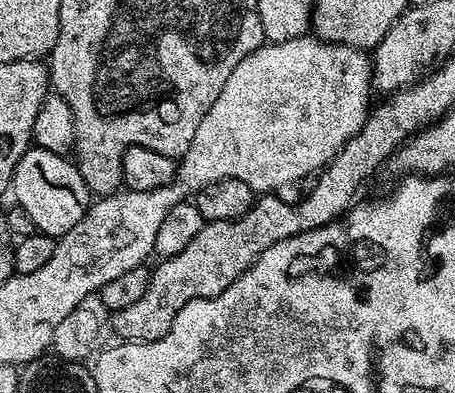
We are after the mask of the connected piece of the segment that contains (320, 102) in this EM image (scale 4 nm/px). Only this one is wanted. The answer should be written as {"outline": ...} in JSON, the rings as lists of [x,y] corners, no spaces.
{"outline":[[[312,34],[291,38],[287,42],[279,42],[278,44],[268,42],[262,44],[235,68],[231,78],[227,78],[227,86],[223,86],[219,98],[215,98],[215,102],[203,118],[203,122],[199,122],[199,130],[195,130],[195,138],[191,142],[191,146],[185,151],[184,156],[180,157],[177,164],[175,183],[178,189],[195,194],[203,186],[216,180],[238,180],[239,182],[247,182],[247,186],[251,186],[254,193],[277,194],[282,191],[280,188],[285,188],[288,184],[297,184],[304,176],[311,175],[310,177],[312,177],[314,174],[320,173],[334,160],[346,142],[365,125],[365,120],[371,111],[369,92],[371,93],[372,88],[373,62],[368,51],[352,48],[346,44],[328,44],[326,40],[319,40]]]}

